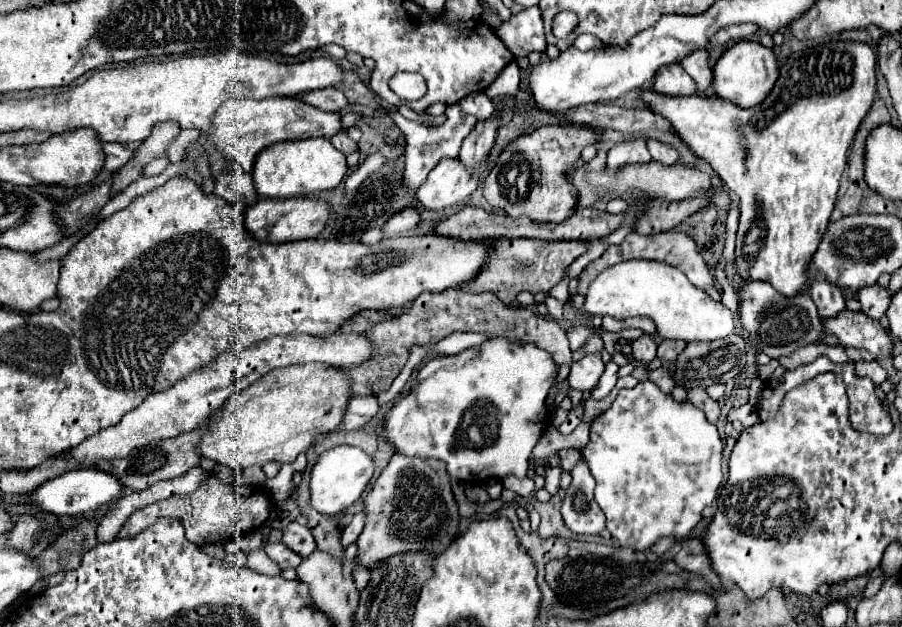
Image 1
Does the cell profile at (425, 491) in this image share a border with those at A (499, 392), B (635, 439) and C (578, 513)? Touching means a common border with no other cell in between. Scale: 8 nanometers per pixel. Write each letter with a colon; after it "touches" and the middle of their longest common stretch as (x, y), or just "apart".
A: touches (425, 457)
B: apart
C: apart

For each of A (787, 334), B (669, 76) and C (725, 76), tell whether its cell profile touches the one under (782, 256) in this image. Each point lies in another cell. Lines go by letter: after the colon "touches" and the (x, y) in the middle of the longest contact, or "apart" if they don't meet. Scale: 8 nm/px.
A: touches (772, 285)
B: touches (669, 93)
C: touches (756, 104)

